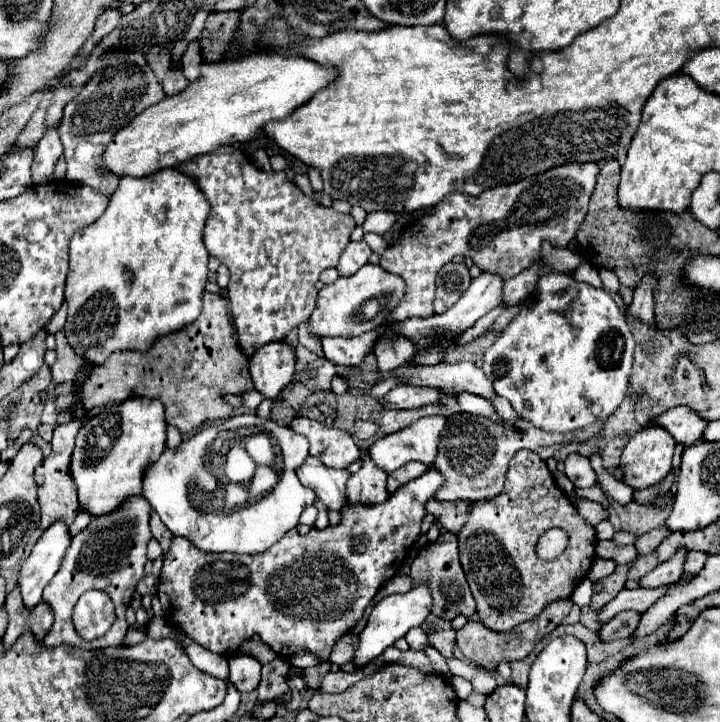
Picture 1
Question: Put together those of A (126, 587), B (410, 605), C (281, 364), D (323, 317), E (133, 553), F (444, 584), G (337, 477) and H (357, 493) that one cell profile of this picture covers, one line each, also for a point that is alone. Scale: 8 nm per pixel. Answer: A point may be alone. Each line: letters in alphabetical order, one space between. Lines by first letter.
A E
B
C
D
F
G
H

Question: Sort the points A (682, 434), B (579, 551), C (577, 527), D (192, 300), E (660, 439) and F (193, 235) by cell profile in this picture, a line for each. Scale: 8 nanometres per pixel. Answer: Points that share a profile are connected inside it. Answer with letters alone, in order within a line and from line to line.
A
B C
D F
E

